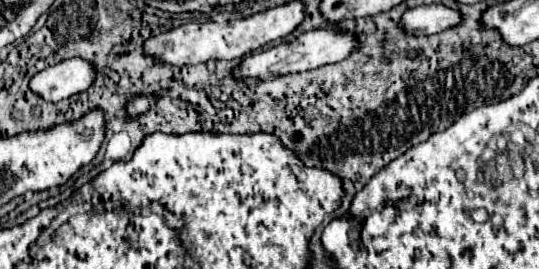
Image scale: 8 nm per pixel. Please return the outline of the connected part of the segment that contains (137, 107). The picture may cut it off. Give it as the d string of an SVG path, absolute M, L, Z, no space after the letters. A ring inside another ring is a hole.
M142 96L134 98L134 100L132 100L132 102L128 102L128 106L126 106L128 114L132 114L132 116L142 114L142 112L146 112L148 108L150 108L150 98L142 98Z

